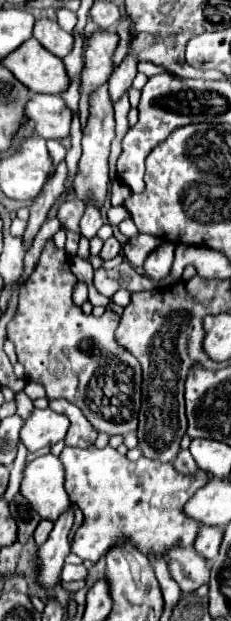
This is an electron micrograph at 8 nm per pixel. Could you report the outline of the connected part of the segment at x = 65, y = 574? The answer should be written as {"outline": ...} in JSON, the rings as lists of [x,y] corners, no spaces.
{"outline":[[[64,564],[62,568],[62,580],[64,582],[74,582],[74,580],[84,580],[88,576],[88,570],[84,566],[72,566]]]}

